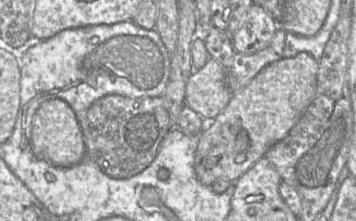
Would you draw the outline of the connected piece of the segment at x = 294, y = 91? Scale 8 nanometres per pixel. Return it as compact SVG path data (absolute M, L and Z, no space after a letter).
M307 52L292 58L281 58L265 66L240 92L232 94L225 109L214 119L203 119L203 131L195 152L194 169L197 179L205 186L224 178L236 182L267 151L285 138L300 120L317 92L319 61Z

